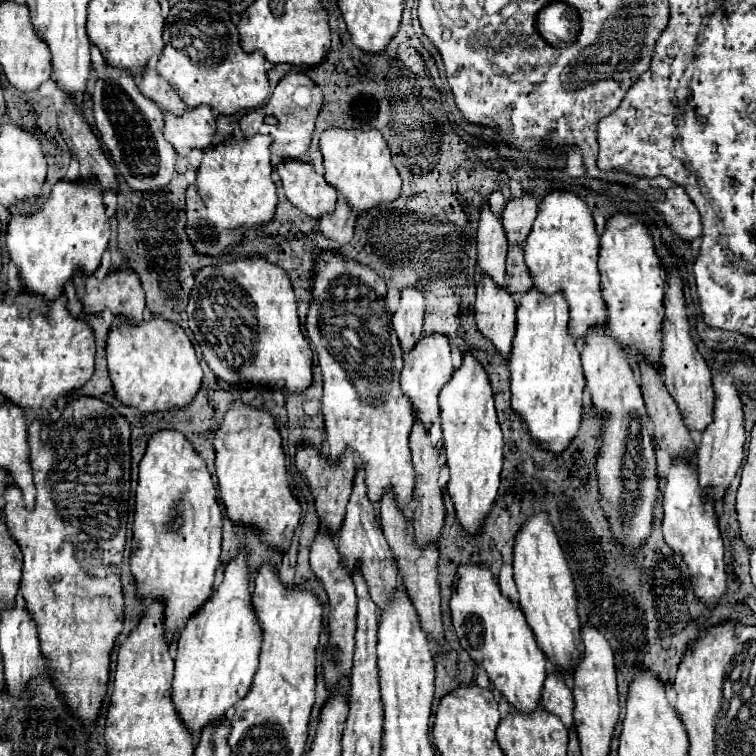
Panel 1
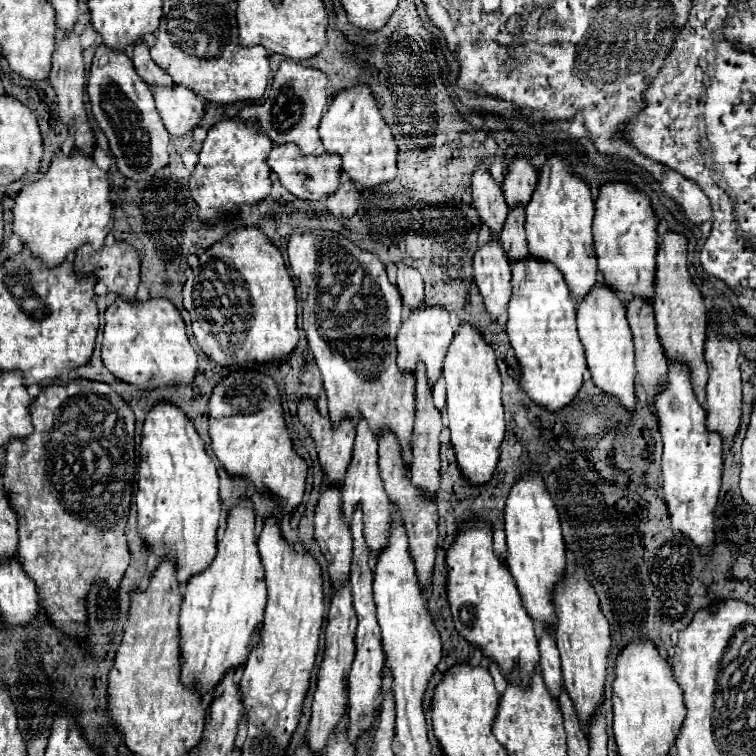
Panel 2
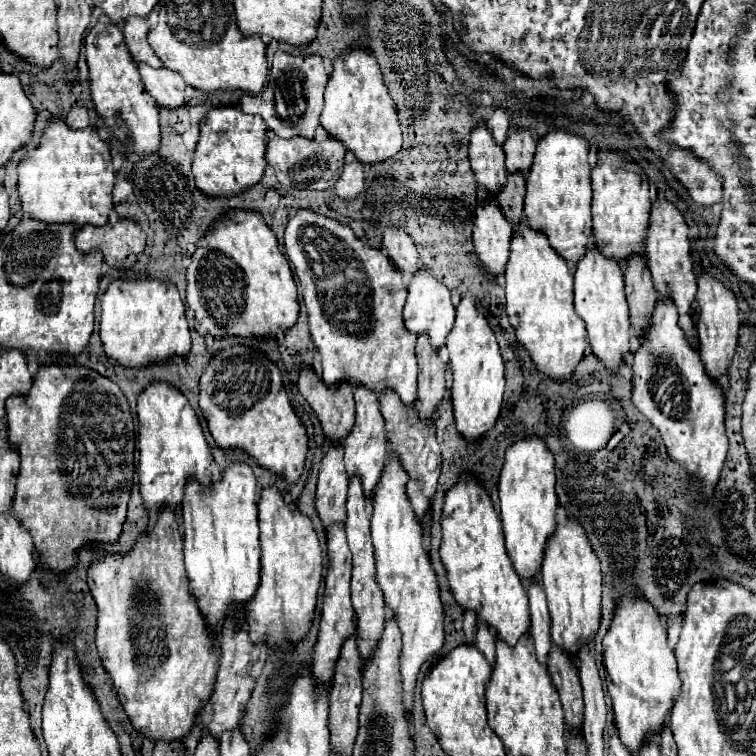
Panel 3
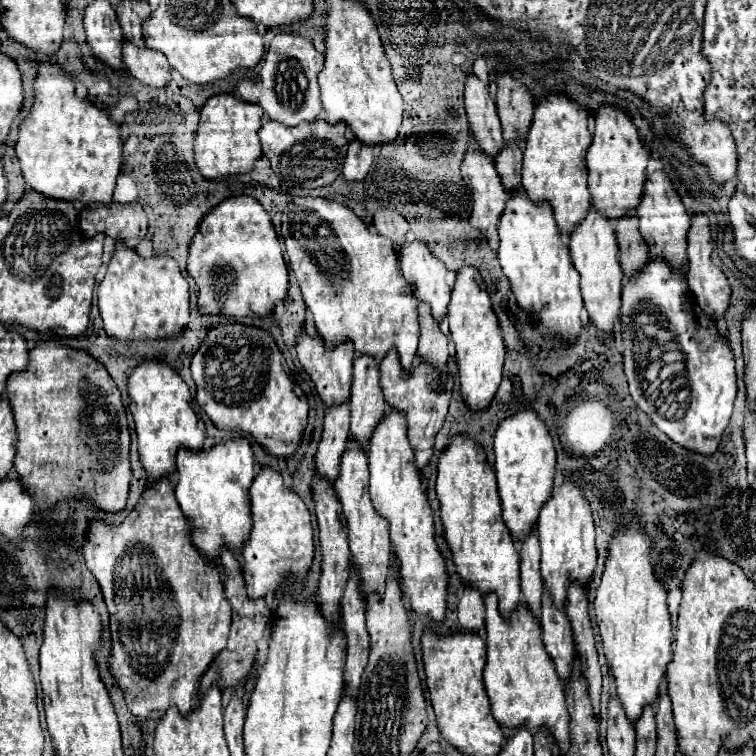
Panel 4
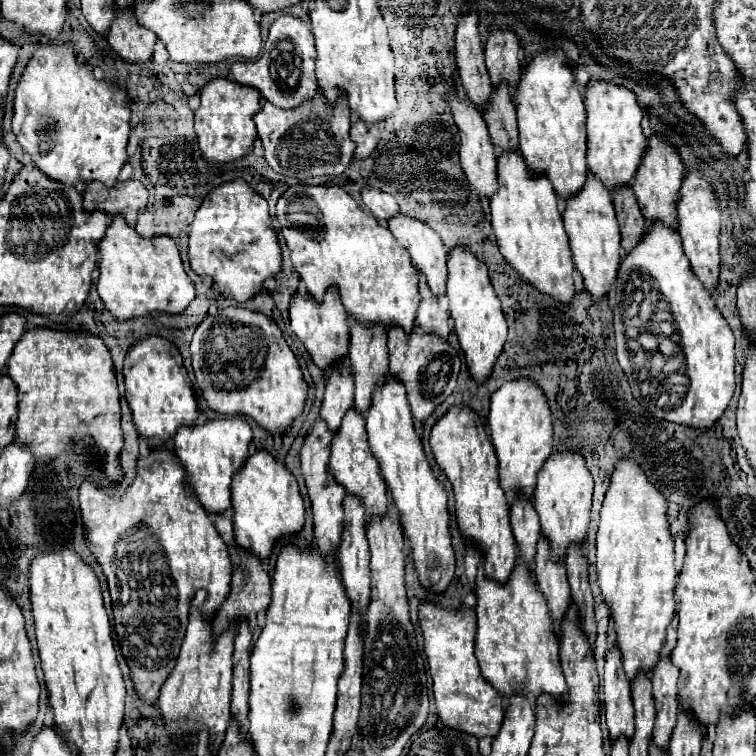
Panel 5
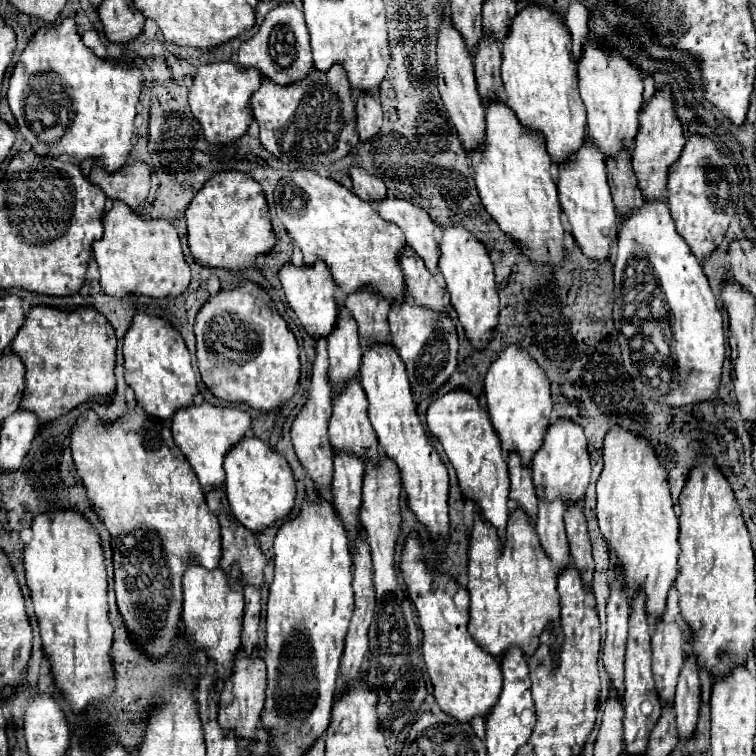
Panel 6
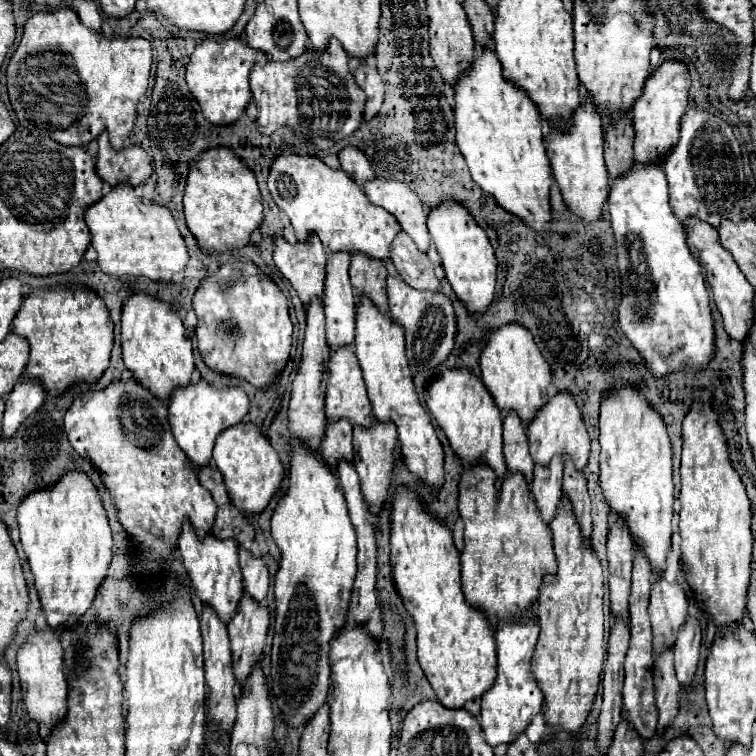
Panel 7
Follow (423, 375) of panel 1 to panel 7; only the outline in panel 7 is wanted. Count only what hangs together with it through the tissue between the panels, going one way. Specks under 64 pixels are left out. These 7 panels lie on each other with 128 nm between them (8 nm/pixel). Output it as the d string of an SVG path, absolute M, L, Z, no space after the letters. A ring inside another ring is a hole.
M372 178L362 184L362 190L372 204L388 210L398 220L402 230L416 242L416 246L426 252L426 248L432 244L426 228L426 212L420 198L408 188L408 184Z

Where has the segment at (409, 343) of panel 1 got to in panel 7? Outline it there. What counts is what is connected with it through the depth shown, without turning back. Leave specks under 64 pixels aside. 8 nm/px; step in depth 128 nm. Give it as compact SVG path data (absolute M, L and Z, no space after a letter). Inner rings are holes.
M356 146L342 148L338 152L338 160L340 160L342 170L346 170L356 182L364 182L364 180L374 178L374 172L368 164L368 158L360 148L356 148Z

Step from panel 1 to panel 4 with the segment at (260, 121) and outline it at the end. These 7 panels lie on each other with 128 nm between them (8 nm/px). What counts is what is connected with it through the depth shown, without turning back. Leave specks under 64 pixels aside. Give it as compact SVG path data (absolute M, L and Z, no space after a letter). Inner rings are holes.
M278 32L260 64L258 76L242 78L236 84L236 92L242 100L260 104L272 120L280 120L286 126L296 126L300 122L312 122L312 120L316 120L316 116L320 116L320 110L322 110L320 90L318 90L318 82L316 82L316 74L322 70L322 66L324 66L324 56L322 56L322 52L318 52L314 48L314 44L308 38L302 38L298 32Z

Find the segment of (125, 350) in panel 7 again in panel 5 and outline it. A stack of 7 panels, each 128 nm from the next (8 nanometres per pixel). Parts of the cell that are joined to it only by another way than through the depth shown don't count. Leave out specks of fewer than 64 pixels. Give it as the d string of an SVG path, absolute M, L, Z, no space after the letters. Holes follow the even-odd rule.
M146 336L132 344L124 360L126 400L132 408L136 430L148 438L150 448L162 446L182 424L194 424L198 418L196 396L174 342L160 336Z

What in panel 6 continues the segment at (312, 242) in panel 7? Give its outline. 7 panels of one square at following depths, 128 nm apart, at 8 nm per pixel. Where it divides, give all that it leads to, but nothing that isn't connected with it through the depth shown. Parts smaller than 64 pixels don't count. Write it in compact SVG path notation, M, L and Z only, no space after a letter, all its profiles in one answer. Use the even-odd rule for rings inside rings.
M286 262L286 264L282 264L278 278L280 278L280 284L286 292L288 304L294 308L294 312L296 312L300 324L306 328L306 332L312 338L328 336L332 332L336 316L338 316L336 284L334 284L328 268L324 268L324 264L312 264L312 268L302 264L300 268L296 268L292 262Z

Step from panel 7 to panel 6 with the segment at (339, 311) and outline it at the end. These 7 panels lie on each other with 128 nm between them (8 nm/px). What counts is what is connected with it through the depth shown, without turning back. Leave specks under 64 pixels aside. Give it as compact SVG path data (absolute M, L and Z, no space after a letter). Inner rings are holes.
M338 294L338 304L340 304L340 320L336 320L336 328L328 334L328 356L330 356L330 380L332 388L340 390L344 388L344 380L350 380L358 376L360 370L360 356L362 356L362 346L360 346L360 336L356 332L356 320L344 312L344 302L340 302L342 296Z

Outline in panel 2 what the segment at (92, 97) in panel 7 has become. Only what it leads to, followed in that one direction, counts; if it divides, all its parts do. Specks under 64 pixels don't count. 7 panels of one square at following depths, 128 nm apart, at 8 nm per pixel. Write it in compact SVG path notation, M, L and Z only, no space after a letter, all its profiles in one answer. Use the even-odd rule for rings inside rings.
M72 148L70 154L54 152L54 158L48 166L48 170L34 182L28 182L14 200L14 232L20 236L20 240L44 260L44 266L58 266L64 262L76 248L90 242L96 250L104 246L104 238L110 232L108 224L112 220L112 200L110 200L110 184L108 174L100 170L94 164L94 158L90 154L80 152L78 148Z

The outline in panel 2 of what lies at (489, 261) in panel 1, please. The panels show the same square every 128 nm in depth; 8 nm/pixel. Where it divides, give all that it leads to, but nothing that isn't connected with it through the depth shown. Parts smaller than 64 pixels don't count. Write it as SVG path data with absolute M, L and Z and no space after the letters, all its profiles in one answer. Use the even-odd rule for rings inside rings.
M478 162L476 172L472 174L472 204L476 206L480 220L488 224L494 236L498 236L506 220L508 204L504 200L502 186L492 178L488 166L484 166L482 162Z

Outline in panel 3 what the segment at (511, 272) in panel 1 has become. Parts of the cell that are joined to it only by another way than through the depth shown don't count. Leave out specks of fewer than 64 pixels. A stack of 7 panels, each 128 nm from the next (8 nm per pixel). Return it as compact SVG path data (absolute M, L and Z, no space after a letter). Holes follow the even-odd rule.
M510 172L504 188L498 192L498 202L502 206L504 216L512 222L512 226L518 224L518 220L524 218L524 194L526 194L526 182L522 172Z

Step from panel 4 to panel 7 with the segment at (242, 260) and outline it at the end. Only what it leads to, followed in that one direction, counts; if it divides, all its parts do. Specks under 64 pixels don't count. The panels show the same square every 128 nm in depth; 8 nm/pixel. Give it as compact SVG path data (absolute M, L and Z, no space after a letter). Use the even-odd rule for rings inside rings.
M210 148L188 166L184 188L184 214L190 232L208 252L242 248L262 224L262 198L254 172L230 148Z

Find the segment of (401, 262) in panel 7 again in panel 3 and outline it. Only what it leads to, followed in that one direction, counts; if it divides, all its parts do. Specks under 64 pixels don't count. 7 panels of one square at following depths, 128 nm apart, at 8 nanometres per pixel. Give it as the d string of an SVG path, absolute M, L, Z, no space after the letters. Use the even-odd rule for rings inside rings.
M418 336L416 358L418 358L416 408L422 418L432 418L436 406L440 404L446 392L446 380L444 380L444 366L438 356L438 350L432 348L432 344L428 344L428 336Z

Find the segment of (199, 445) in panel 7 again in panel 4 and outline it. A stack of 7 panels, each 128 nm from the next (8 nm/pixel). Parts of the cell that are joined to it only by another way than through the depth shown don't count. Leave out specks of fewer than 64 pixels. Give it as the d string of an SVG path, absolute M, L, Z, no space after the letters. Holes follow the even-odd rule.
M248 438L226 440L202 452L180 448L176 456L178 484L176 500L194 526L194 546L208 556L218 556L220 546L226 544L236 556L250 534L250 498L248 488L254 480L254 454Z

